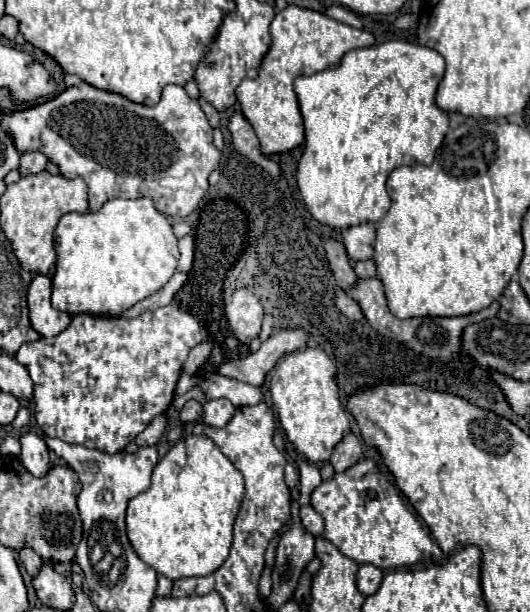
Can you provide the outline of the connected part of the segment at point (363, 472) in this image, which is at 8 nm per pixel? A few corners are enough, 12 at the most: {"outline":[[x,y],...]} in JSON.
{"outline":[[359,459],[311,505],[381,571],[443,559],[391,473]]}

